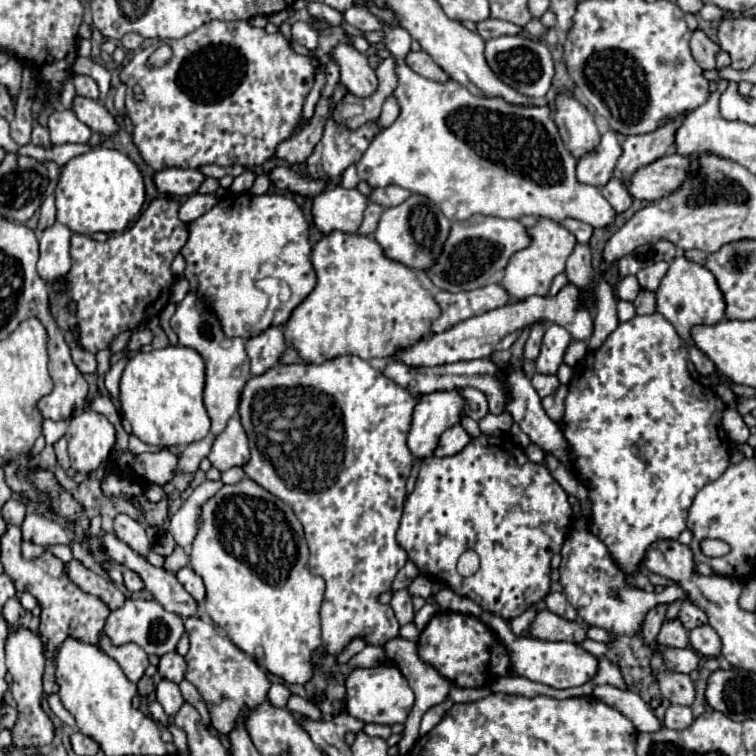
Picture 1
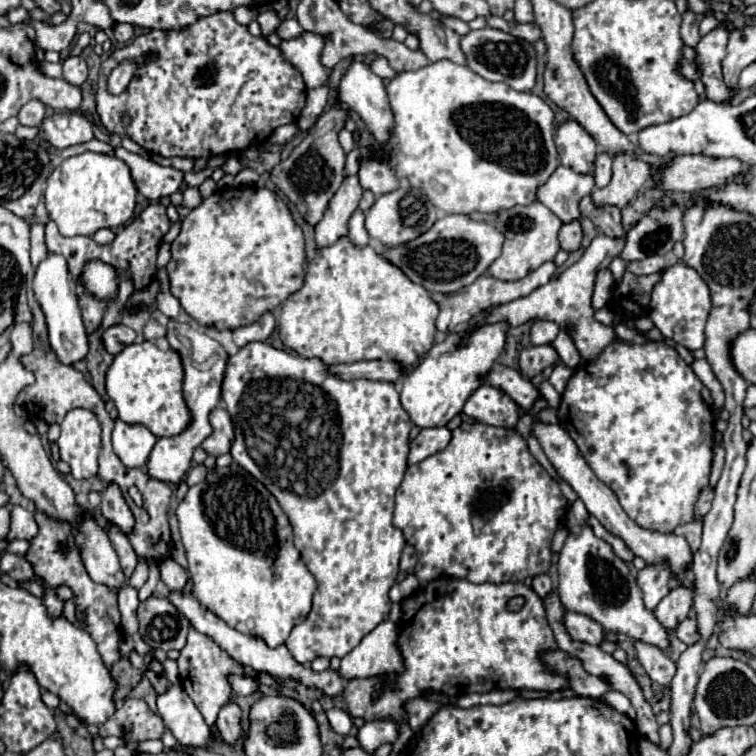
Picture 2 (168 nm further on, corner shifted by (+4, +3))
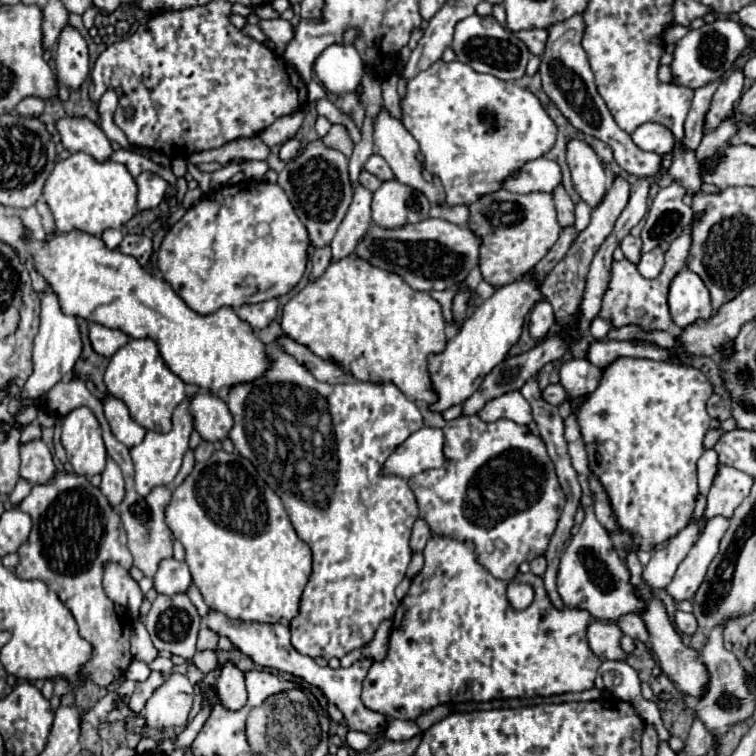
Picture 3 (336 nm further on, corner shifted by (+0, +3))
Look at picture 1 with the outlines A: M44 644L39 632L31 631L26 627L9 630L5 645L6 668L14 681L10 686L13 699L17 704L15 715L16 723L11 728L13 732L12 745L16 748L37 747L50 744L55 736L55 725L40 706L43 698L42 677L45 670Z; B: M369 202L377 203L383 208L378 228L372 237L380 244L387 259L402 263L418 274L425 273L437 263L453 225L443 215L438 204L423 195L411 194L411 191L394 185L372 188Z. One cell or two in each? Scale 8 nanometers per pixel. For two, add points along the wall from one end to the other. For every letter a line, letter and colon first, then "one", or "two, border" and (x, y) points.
A: one
B: two, border (411, 194), (394, 206), (383, 209)

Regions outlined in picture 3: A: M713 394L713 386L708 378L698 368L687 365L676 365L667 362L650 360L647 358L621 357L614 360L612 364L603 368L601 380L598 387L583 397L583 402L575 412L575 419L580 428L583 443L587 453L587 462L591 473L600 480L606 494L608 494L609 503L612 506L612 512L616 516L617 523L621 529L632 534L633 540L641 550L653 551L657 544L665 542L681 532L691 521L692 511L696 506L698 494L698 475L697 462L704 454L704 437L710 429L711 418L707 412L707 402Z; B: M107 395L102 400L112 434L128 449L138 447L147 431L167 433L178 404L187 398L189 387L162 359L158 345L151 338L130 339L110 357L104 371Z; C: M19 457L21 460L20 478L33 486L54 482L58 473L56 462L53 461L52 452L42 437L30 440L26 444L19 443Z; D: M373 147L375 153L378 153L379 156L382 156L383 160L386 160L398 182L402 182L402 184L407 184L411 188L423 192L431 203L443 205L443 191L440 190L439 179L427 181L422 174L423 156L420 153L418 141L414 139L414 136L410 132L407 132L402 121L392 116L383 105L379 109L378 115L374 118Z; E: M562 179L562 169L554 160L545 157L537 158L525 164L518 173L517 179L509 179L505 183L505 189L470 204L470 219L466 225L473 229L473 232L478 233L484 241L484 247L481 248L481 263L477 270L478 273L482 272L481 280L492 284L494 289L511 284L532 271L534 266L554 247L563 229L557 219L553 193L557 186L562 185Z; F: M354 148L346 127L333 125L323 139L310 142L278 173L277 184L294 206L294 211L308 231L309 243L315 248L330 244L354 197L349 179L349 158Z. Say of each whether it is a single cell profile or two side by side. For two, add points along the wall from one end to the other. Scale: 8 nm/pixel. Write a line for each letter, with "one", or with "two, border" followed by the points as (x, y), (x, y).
A: one
B: two, border (107, 395), (116, 397), (146, 431)
C: one
D: one
E: two, border (505, 189), (519, 193), (543, 191), (552, 195)
F: two, border (322, 140), (331, 147), (341, 151), (348, 158)

